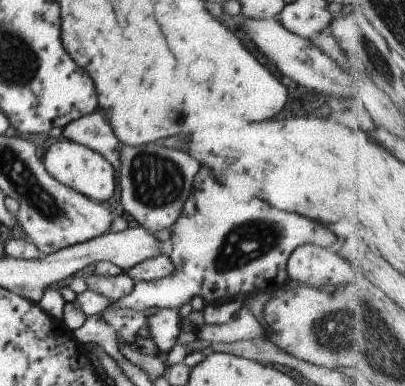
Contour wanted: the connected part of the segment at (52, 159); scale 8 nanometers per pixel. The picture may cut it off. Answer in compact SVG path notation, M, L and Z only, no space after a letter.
M67 138L53 140L44 156L44 166L47 173L63 183L65 187L85 195L99 203L107 203L113 197L117 183L115 183L115 170L113 165L97 151L89 149L80 143L69 141Z

